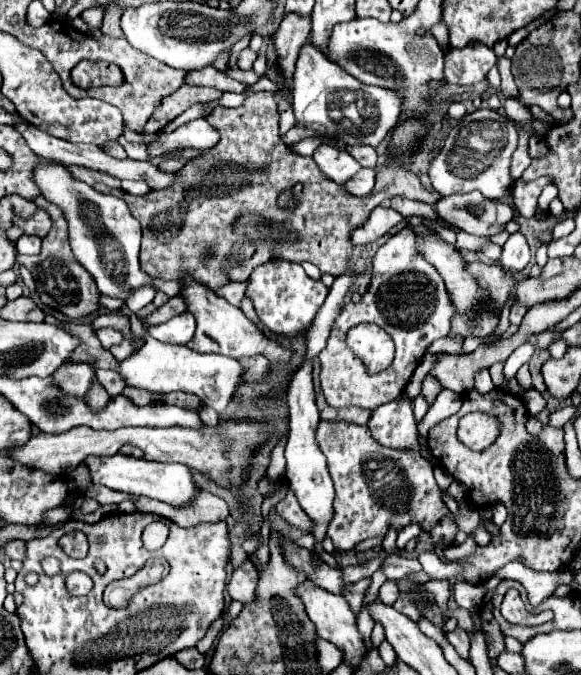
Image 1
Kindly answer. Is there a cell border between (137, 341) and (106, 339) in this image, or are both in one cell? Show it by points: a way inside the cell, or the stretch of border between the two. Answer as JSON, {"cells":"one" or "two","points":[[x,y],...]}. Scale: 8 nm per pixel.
{"cells":"two","points":[[95,331],[99,330],[99,328],[111,327],[115,330],[118,330],[122,334],[122,337],[124,339]]}

